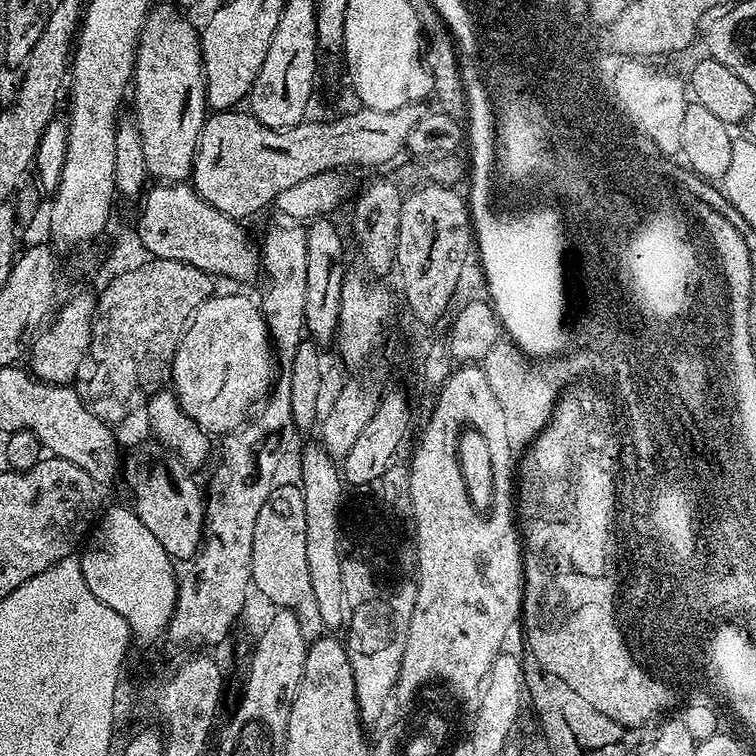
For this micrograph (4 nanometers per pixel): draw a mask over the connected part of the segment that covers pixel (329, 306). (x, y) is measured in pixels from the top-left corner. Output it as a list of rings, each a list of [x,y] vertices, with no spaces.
[[[316,218],[307,225],[306,231],[306,310],[304,327],[307,335],[317,345],[325,346],[337,339],[340,331],[340,311],[342,310],[342,282],[344,269],[344,240],[340,232],[331,224],[331,219]]]

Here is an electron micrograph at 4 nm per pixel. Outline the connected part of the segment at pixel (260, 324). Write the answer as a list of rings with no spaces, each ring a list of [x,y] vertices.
[[[214,294],[206,302],[202,302],[202,306],[198,306],[196,315],[184,332],[170,365],[170,388],[175,392],[181,410],[202,431],[209,434],[227,434],[236,431],[245,423],[253,409],[269,395],[274,383],[272,364],[274,368],[274,349],[268,334],[268,323],[264,320],[259,303],[253,297],[251,300],[248,296]]]

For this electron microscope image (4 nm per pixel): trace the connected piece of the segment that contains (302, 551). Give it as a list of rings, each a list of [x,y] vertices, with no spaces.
[[[295,483],[275,485],[266,501],[262,504],[261,513],[258,514],[254,524],[254,545],[251,550],[251,572],[253,589],[259,591],[276,608],[290,609],[300,621],[298,626],[307,629],[308,620],[318,622],[321,611],[314,596],[310,583],[309,567],[306,565],[306,506],[303,489]]]

